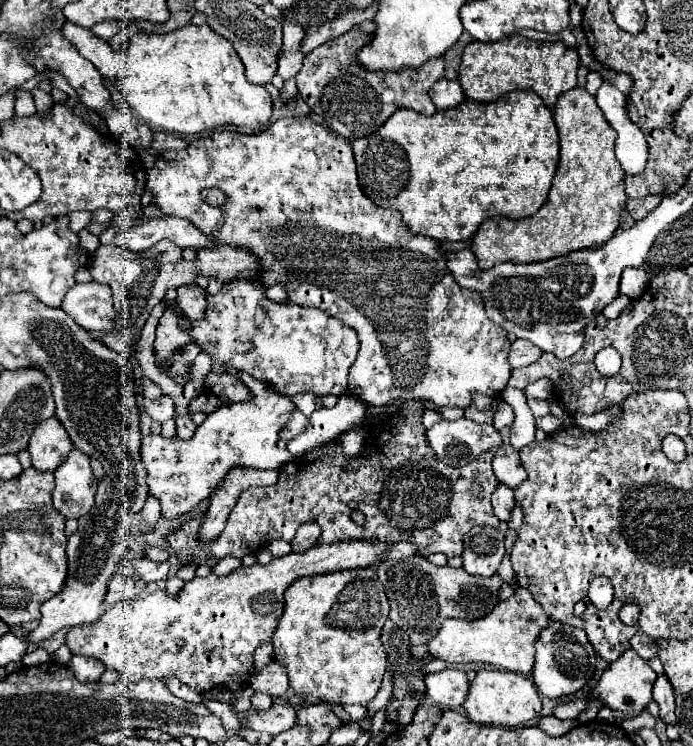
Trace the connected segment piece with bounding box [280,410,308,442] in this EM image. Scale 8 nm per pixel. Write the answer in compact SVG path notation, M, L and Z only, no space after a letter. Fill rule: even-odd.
M294 410L294 414L290 414L290 422L286 422L286 426L282 428L280 438L284 438L286 442L292 440L294 436L298 436L298 434L302 434L306 430L306 424L308 424L308 416Z

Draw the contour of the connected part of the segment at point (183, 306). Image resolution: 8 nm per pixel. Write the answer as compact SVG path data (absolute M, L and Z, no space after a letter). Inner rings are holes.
M188 284L184 288L176 290L176 306L178 310L188 316L190 320L204 318L206 310L206 292L198 284Z

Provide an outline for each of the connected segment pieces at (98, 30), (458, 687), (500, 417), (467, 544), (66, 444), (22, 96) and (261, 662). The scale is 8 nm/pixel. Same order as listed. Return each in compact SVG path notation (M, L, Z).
M106 20L100 24L94 25L90 30L96 36L102 36L104 40L112 40L116 34L120 34L124 28L124 24L120 20Z
M446 668L426 676L428 698L442 708L460 708L466 702L470 682L458 668Z
M502 400L502 408L500 408L500 412L496 414L496 418L494 418L494 428L500 432L502 428L508 428L508 426L512 424L512 420L514 420L512 408Z
M472 526L464 538L464 570L468 574L492 576L504 556L504 534L500 528Z
M52 416L42 422L30 436L28 452L32 456L32 466L42 472L54 472L72 450L70 436L64 426Z
M20 90L18 92L18 98L16 98L16 116L30 116L34 112L36 112L36 108L34 108L32 94Z
M262 644L262 646L258 646L258 650L254 652L254 676L256 676L266 664L270 664L272 658L274 658L272 644Z

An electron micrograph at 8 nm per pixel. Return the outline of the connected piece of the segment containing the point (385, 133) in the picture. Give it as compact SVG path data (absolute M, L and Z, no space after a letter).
M514 90L510 94L500 96L494 102L464 100L462 104L458 104L454 108L438 110L434 116L424 116L424 114L418 114L414 110L402 108L400 112L394 112L394 116L390 120L386 120L386 124L378 132L374 132L374 134L370 134L366 138L356 140L352 144L352 148L354 148L354 160L358 164L360 188L372 202L376 202L382 208L398 208L402 212L404 224L414 234L428 236L428 238L434 238L438 242L464 242L464 240L472 240L472 236L476 234L478 226L484 220L488 220L488 218L494 218L494 216L502 216L502 218L510 218L510 220L530 218L546 202L546 196L548 196L548 190L550 190L550 182L552 182L552 178L556 174L556 166L558 166L560 144L558 144L558 130L556 130L554 118L552 118L550 110L544 106L542 98L538 94L534 94L534 92L530 92L530 90Z

